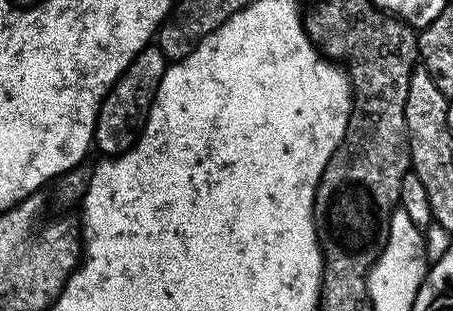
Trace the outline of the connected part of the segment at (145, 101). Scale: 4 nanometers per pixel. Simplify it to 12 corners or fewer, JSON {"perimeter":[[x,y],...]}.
{"perimeter":[[147,46],[102,99],[93,147],[138,141],[168,61]]}

